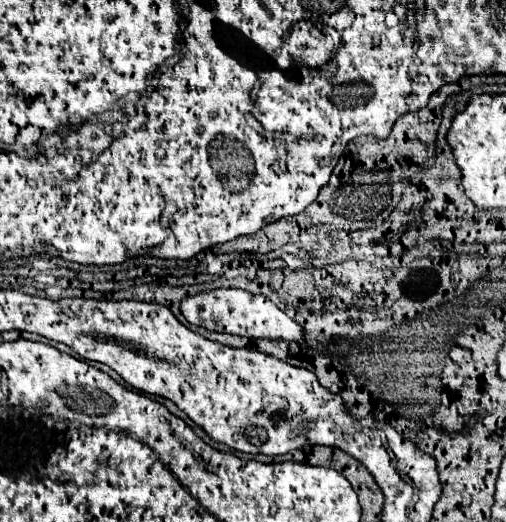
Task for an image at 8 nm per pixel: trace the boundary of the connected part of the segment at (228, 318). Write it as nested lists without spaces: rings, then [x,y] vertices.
[[[216,288],[194,296],[186,296],[180,302],[180,312],[190,324],[216,332],[238,334],[246,338],[276,338],[286,342],[304,342],[302,326],[290,320],[276,304],[272,304],[272,300],[268,300],[266,296],[250,294],[240,288]]]

